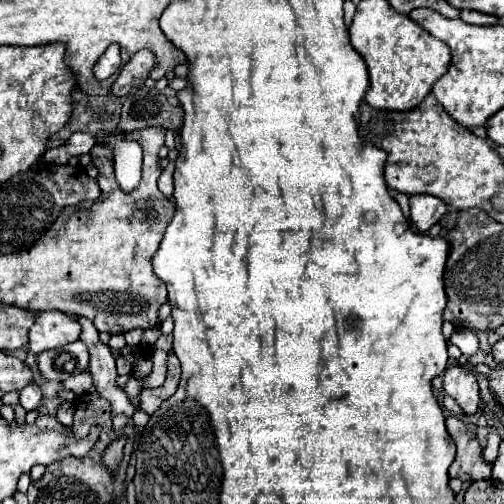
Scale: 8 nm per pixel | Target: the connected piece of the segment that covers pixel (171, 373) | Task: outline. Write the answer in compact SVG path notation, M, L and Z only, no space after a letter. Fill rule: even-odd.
M169 352L169 362L167 362L167 380L158 388L147 388L141 392L141 410L147 414L153 414L167 398L173 396L173 392L179 386L179 378L181 378L181 368L179 368L179 360L173 352Z

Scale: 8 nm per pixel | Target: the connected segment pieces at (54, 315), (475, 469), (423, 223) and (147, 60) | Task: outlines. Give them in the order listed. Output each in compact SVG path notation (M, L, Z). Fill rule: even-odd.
M41 312L29 332L29 350L41 354L51 348L75 342L81 334L81 326L65 312Z
M447 418L447 432L457 444L457 458L449 468L451 478L465 480L487 480L491 478L491 466L483 460L483 446L473 434L471 428L465 426L461 418ZM489 466L489 468L483 468Z
M411 196L411 222L417 226L421 234L425 234L433 224L439 222L439 218L449 210L443 200L435 196Z
M147 50L137 52L127 64L123 64L111 92L115 96L123 96L129 92L129 88L141 86L149 78L149 72L153 66L155 66L155 54L153 52L147 52Z

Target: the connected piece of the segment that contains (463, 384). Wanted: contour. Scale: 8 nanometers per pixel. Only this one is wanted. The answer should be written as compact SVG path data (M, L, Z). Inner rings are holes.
M455 366L455 368L447 368L443 374L443 390L455 398L455 402L461 406L463 414L471 416L477 412L479 408L479 386L477 386L477 378L473 372Z

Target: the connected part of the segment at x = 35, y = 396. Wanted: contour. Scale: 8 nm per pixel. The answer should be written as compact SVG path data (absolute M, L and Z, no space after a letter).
M31 382L31 384L27 384L27 388L21 388L19 390L19 402L21 402L21 406L25 410L35 410L39 406L39 402L41 402L39 386L35 382Z

